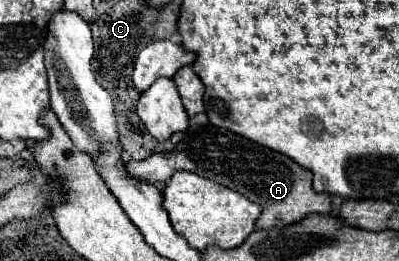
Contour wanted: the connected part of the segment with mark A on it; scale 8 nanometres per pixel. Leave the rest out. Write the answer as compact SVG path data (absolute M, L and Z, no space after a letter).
M191 125L185 131L183 141L169 153L155 153L145 161L127 161L127 171L141 181L157 183L169 181L175 171L193 171L205 179L231 187L245 195L251 201L257 201L263 207L263 213L257 219L257 225L263 229L285 227L301 221L309 213L329 213L331 195L315 193L311 187L311 171L303 169L299 163L293 163L287 155L271 151L263 145L257 145L241 135L231 133L229 129L207 125Z

